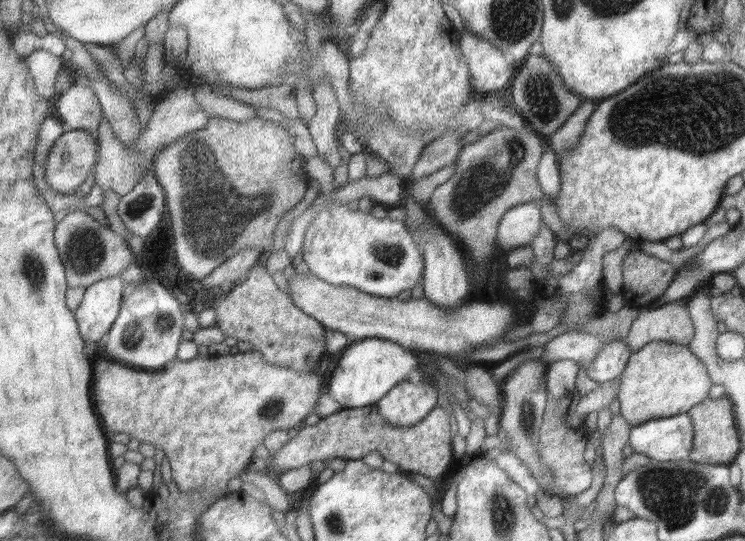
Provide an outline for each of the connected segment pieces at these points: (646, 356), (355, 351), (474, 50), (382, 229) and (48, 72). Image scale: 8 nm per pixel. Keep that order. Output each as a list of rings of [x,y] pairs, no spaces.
[[[664,340],[649,342],[633,352],[621,378],[616,402],[620,403],[621,415],[631,427],[648,420],[688,413],[694,405],[708,399],[713,384],[705,365],[689,346]]]
[[[366,338],[354,341],[342,352],[340,362],[328,375],[327,391],[342,408],[364,408],[376,404],[398,382],[408,380],[410,373],[418,371],[429,381],[427,374],[419,369],[418,357],[411,349],[381,338]]]
[[[466,30],[459,39],[462,54],[468,62],[474,92],[506,89],[514,76],[510,57],[494,44]]]
[[[348,204],[330,206],[318,214],[318,218],[314,220],[314,225],[311,225],[308,232],[303,253],[304,261],[311,271],[322,279],[337,286],[350,286],[371,296],[390,299],[397,298],[402,291],[412,291],[418,280],[423,277],[425,270],[423,250],[414,242],[404,220],[392,220],[388,216],[379,219],[371,213],[358,209],[351,210]]]
[[[38,48],[27,57],[27,60],[32,66],[38,90],[40,90],[42,96],[52,98],[58,90],[58,87],[56,87],[58,86],[58,78],[60,78],[63,69],[68,66],[63,56],[56,56],[46,49]]]

